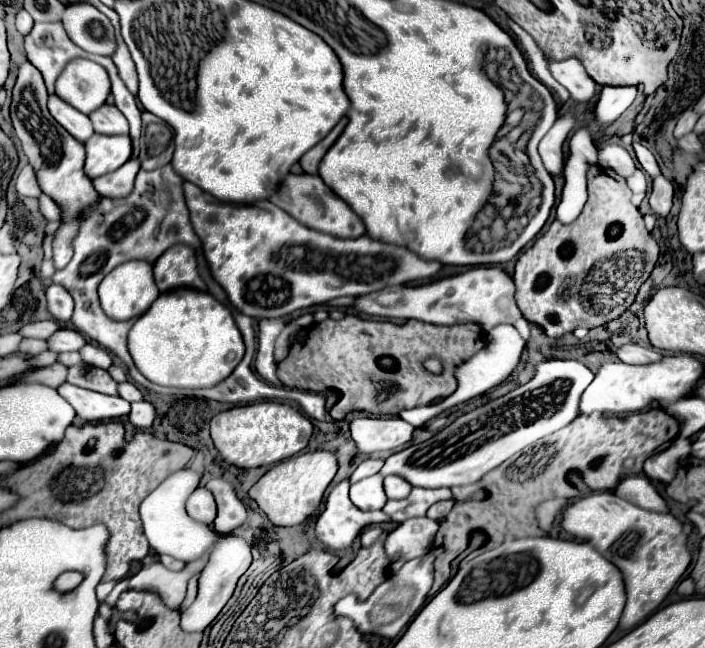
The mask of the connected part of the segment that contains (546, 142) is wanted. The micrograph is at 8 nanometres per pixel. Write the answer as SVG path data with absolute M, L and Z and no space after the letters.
M562 115L556 125L550 129L550 133L540 141L540 157L546 165L546 169L552 173L552 175L562 175L564 171L564 151L562 151L562 145L568 137L568 133L572 131L574 127L574 117L572 115Z

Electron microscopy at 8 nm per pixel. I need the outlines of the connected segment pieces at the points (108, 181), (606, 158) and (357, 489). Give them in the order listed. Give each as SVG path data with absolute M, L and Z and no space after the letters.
M130 159L124 163L124 167L116 169L110 175L102 175L94 179L94 187L100 193L100 197L110 197L110 199L120 199L126 197L134 189L134 179L140 169L138 159Z
M610 143L598 151L598 165L604 169L614 169L618 175L630 177L638 169L636 155L618 143Z
M382 475L366 477L358 483L350 485L350 499L362 511L376 511L386 505L386 493L382 487Z

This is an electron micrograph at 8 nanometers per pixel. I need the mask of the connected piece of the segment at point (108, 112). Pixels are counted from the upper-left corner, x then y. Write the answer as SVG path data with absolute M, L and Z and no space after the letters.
M102 105L94 113L90 113L90 119L92 119L96 133L102 133L102 135L126 135L128 133L128 119L114 105Z

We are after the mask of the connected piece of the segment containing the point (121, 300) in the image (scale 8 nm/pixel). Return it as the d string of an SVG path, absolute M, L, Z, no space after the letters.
M126 261L122 265L118 265L116 269L112 269L104 281L100 283L100 303L104 313L110 319L116 321L126 321L126 319L134 319L140 317L142 313L148 311L148 307L156 301L156 297L160 295L154 277L152 277L152 265L146 261Z

